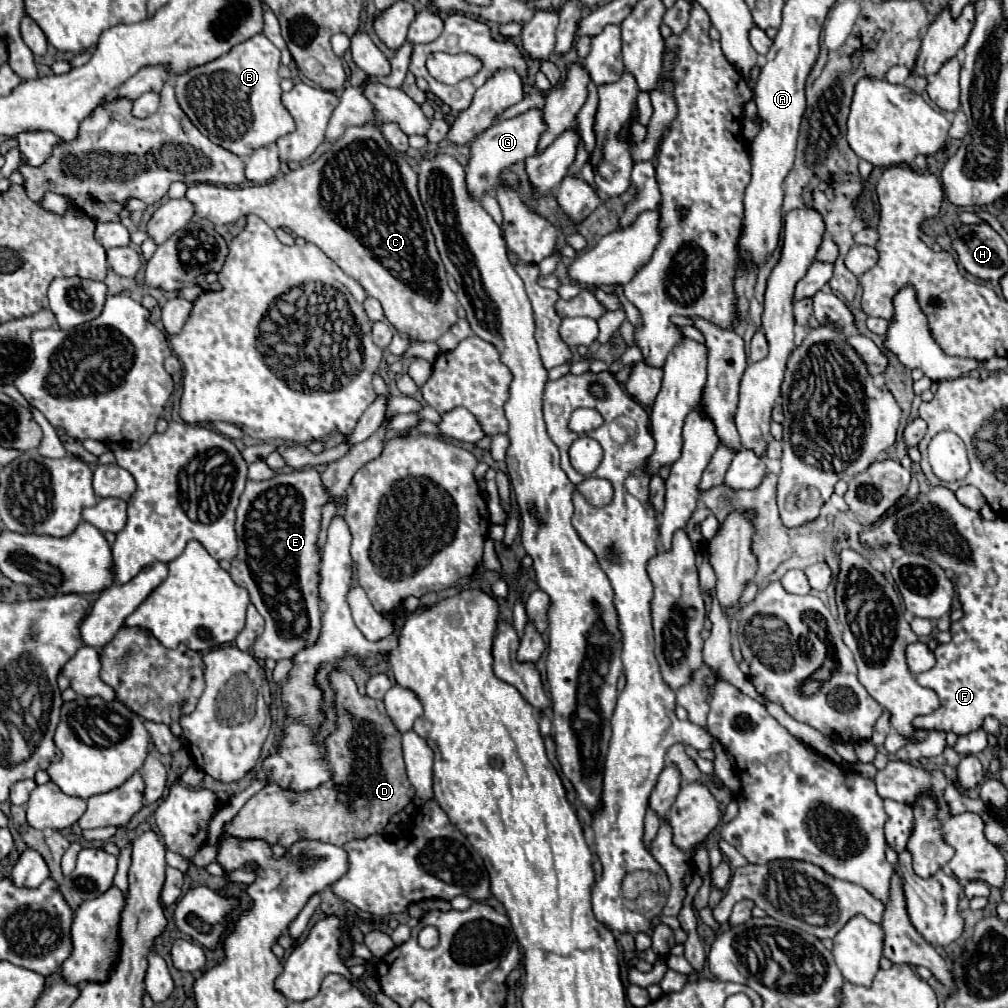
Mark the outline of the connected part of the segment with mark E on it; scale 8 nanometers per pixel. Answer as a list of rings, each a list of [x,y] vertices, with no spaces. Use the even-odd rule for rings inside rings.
[[[313,467],[299,469],[293,473],[279,473],[265,481],[247,479],[247,487],[241,495],[237,507],[237,543],[239,553],[231,561],[231,579],[245,587],[251,603],[257,607],[265,619],[265,631],[253,643],[253,657],[257,659],[293,659],[301,647],[309,647],[319,637],[321,627],[321,609],[317,599],[319,567],[321,557],[317,549],[317,537],[321,531],[321,509],[323,505],[333,503],[335,507],[345,503],[345,497],[331,497],[327,487],[321,481],[321,473]]]

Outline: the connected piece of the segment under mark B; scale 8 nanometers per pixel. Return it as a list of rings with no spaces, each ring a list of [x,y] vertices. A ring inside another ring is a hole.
[[[255,35],[249,39],[249,43],[241,43],[241,47],[233,47],[229,55],[223,55],[221,59],[215,59],[213,63],[207,63],[205,67],[195,67],[189,71],[189,75],[177,75],[173,79],[175,83],[175,93],[181,109],[187,113],[187,117],[193,121],[193,125],[213,143],[221,145],[223,149],[247,157],[255,149],[265,147],[269,143],[275,143],[279,137],[291,133],[295,129],[295,121],[291,113],[285,109],[281,103],[281,87],[279,87],[279,49],[265,37],[265,35]]]

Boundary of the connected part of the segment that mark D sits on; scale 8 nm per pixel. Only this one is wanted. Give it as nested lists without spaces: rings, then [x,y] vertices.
[[[335,665],[329,683],[337,691],[339,709],[339,729],[325,739],[327,759],[335,773],[333,779],[305,795],[293,795],[293,791],[281,791],[281,787],[263,787],[225,823],[215,843],[207,843],[197,851],[193,857],[195,867],[205,869],[217,861],[225,833],[237,839],[263,839],[271,847],[277,843],[289,847],[301,839],[317,839],[343,847],[347,841],[381,833],[389,819],[413,801],[415,791],[405,775],[401,733],[391,723],[383,701],[361,697],[353,679],[339,665]]]

